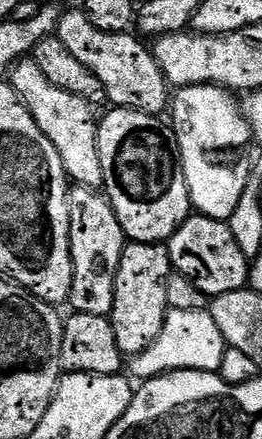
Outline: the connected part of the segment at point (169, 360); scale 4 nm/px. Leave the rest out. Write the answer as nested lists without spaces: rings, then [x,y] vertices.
[[[170,310],[165,315],[163,332],[141,354],[132,355],[127,362],[127,374],[133,380],[157,378],[160,374],[170,374],[176,370],[198,370],[214,373],[223,362],[223,352],[227,349],[223,332],[215,325],[208,310],[199,312],[179,312]]]

